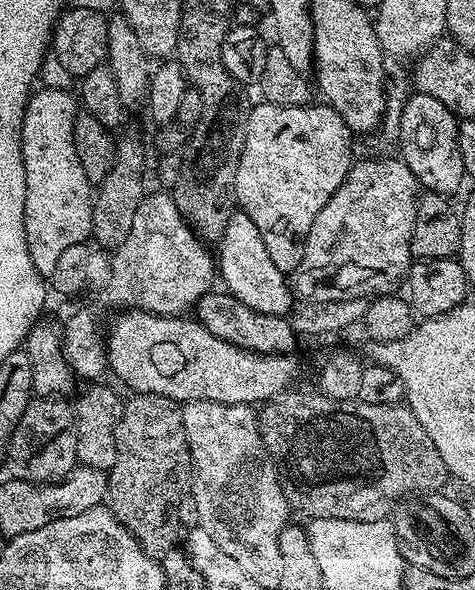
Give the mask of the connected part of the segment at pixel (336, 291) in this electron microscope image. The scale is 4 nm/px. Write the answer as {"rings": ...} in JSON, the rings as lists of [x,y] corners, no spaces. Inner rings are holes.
{"rings":[[[401,157],[355,161],[340,188],[320,208],[304,244],[304,260],[289,275],[295,299],[331,302],[394,294],[409,272],[410,241],[420,187]]]}

